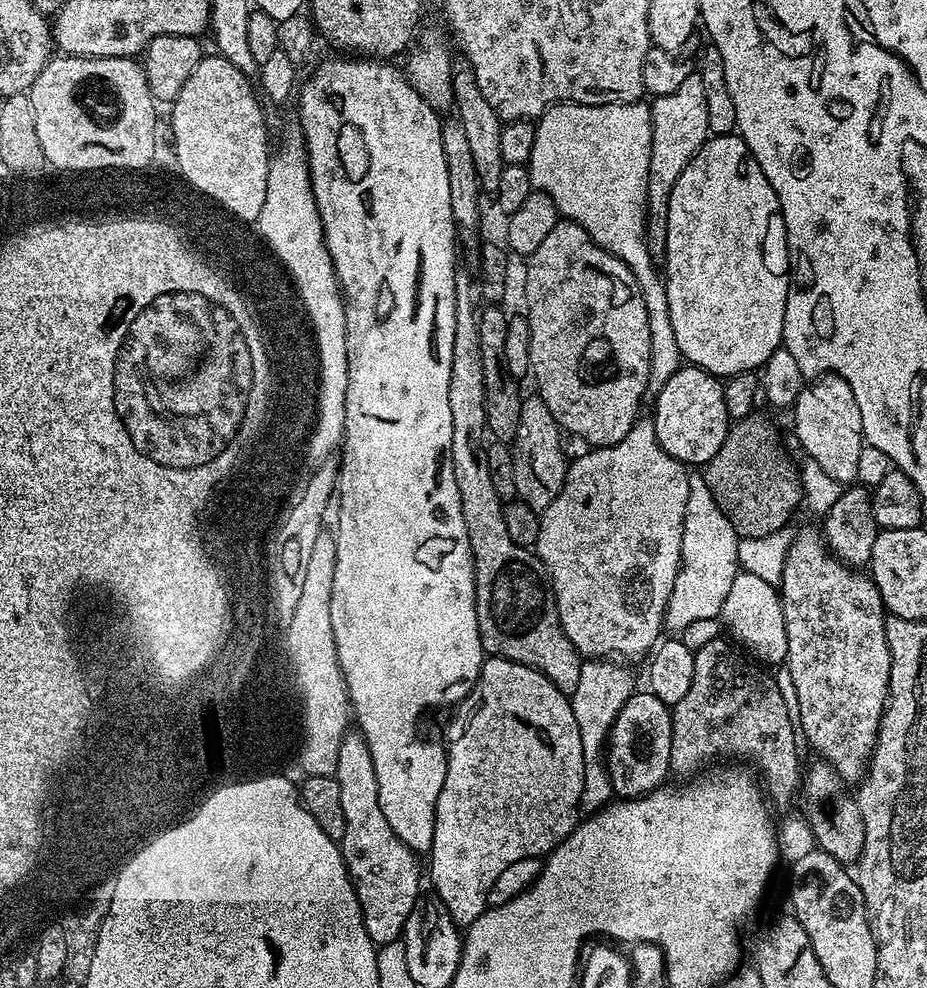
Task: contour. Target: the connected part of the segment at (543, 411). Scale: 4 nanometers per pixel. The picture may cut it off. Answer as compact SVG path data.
M539 394L531 395L524 396L518 434L510 447L518 497L539 514L546 506L550 506L550 502L554 502L554 498L558 498L566 482L570 460L569 457L564 457L565 437L554 414L550 414L546 402Z

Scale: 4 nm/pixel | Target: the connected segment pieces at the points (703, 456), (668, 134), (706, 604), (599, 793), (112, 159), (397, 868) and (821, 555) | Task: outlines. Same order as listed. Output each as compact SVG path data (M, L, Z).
M682 366L662 386L662 390L654 397L656 409L650 413L650 419L654 430L658 434L658 442L666 454L670 454L679 460L685 466L706 466L728 437L730 421L726 414L726 398L724 397L724 384L715 376L711 376L706 370L693 368L691 366Z
M690 75L674 92L655 97L651 103L651 154L647 184L647 238L648 252L653 259L664 257L666 222L669 220L670 192L690 158L698 152L710 133L708 131L705 87L697 75Z
M698 470L689 471L687 485L690 487L690 493L687 495L686 518L683 519L681 565L664 615L665 627L669 631L672 629L676 632L682 632L686 626L703 618L718 618L732 582L740 571L737 558L740 537L733 528L731 517L724 511L723 505L716 497L715 491L710 488L703 473Z
M608 658L585 659L582 663L582 678L578 678L578 687L570 698L574 710L574 722L578 722L578 734L582 737L584 781L580 807L588 814L599 812L600 809L613 803L614 793L606 763L608 731L614 726L614 718L618 718L618 710L626 706L626 702L638 688L635 678L626 669L612 663L616 662Z
M57 55L44 67L43 76L32 83L30 95L34 102L38 142L42 142L42 154L53 169L64 174L83 174L95 168L144 170L151 165L153 145L157 140L153 126L158 104L152 99L143 67L135 59L126 56L94 58Z
M359 731L345 732L338 746L335 778L342 797L342 815L346 818L346 830L338 843L348 876L352 879L354 894L358 894L366 934L370 934L373 944L377 946L397 943L404 935L406 918L410 918L410 910L414 910L416 901L422 895L420 864L416 861L419 860L417 853L405 846L402 838L394 834L394 830L390 830L390 822L386 822L386 814L382 814L382 806L378 806L378 778L374 778L374 760L370 758L368 744Z
M804 528L793 535L778 591L788 635L786 667L798 694L802 730L811 749L820 755L817 757L832 765L845 785L859 785L868 770L868 763L872 761L876 735L888 704L892 655L882 594L878 594L878 586L871 575L853 570L833 555L823 535L812 528Z

